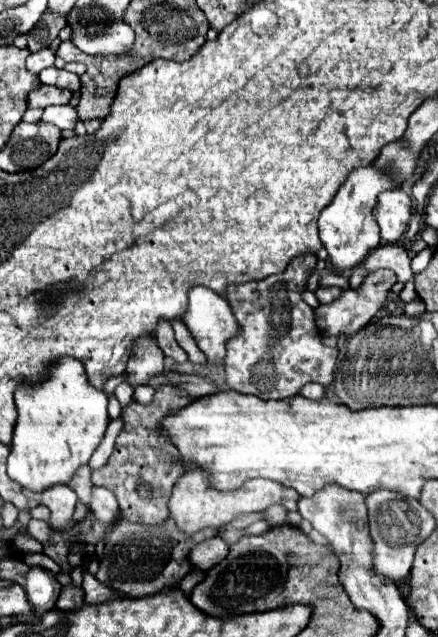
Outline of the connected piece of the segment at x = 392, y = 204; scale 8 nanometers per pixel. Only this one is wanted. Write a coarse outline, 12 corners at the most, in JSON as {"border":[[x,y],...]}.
{"border":[[402,190],[378,196],[376,220],[384,242],[408,228],[412,200]]}

